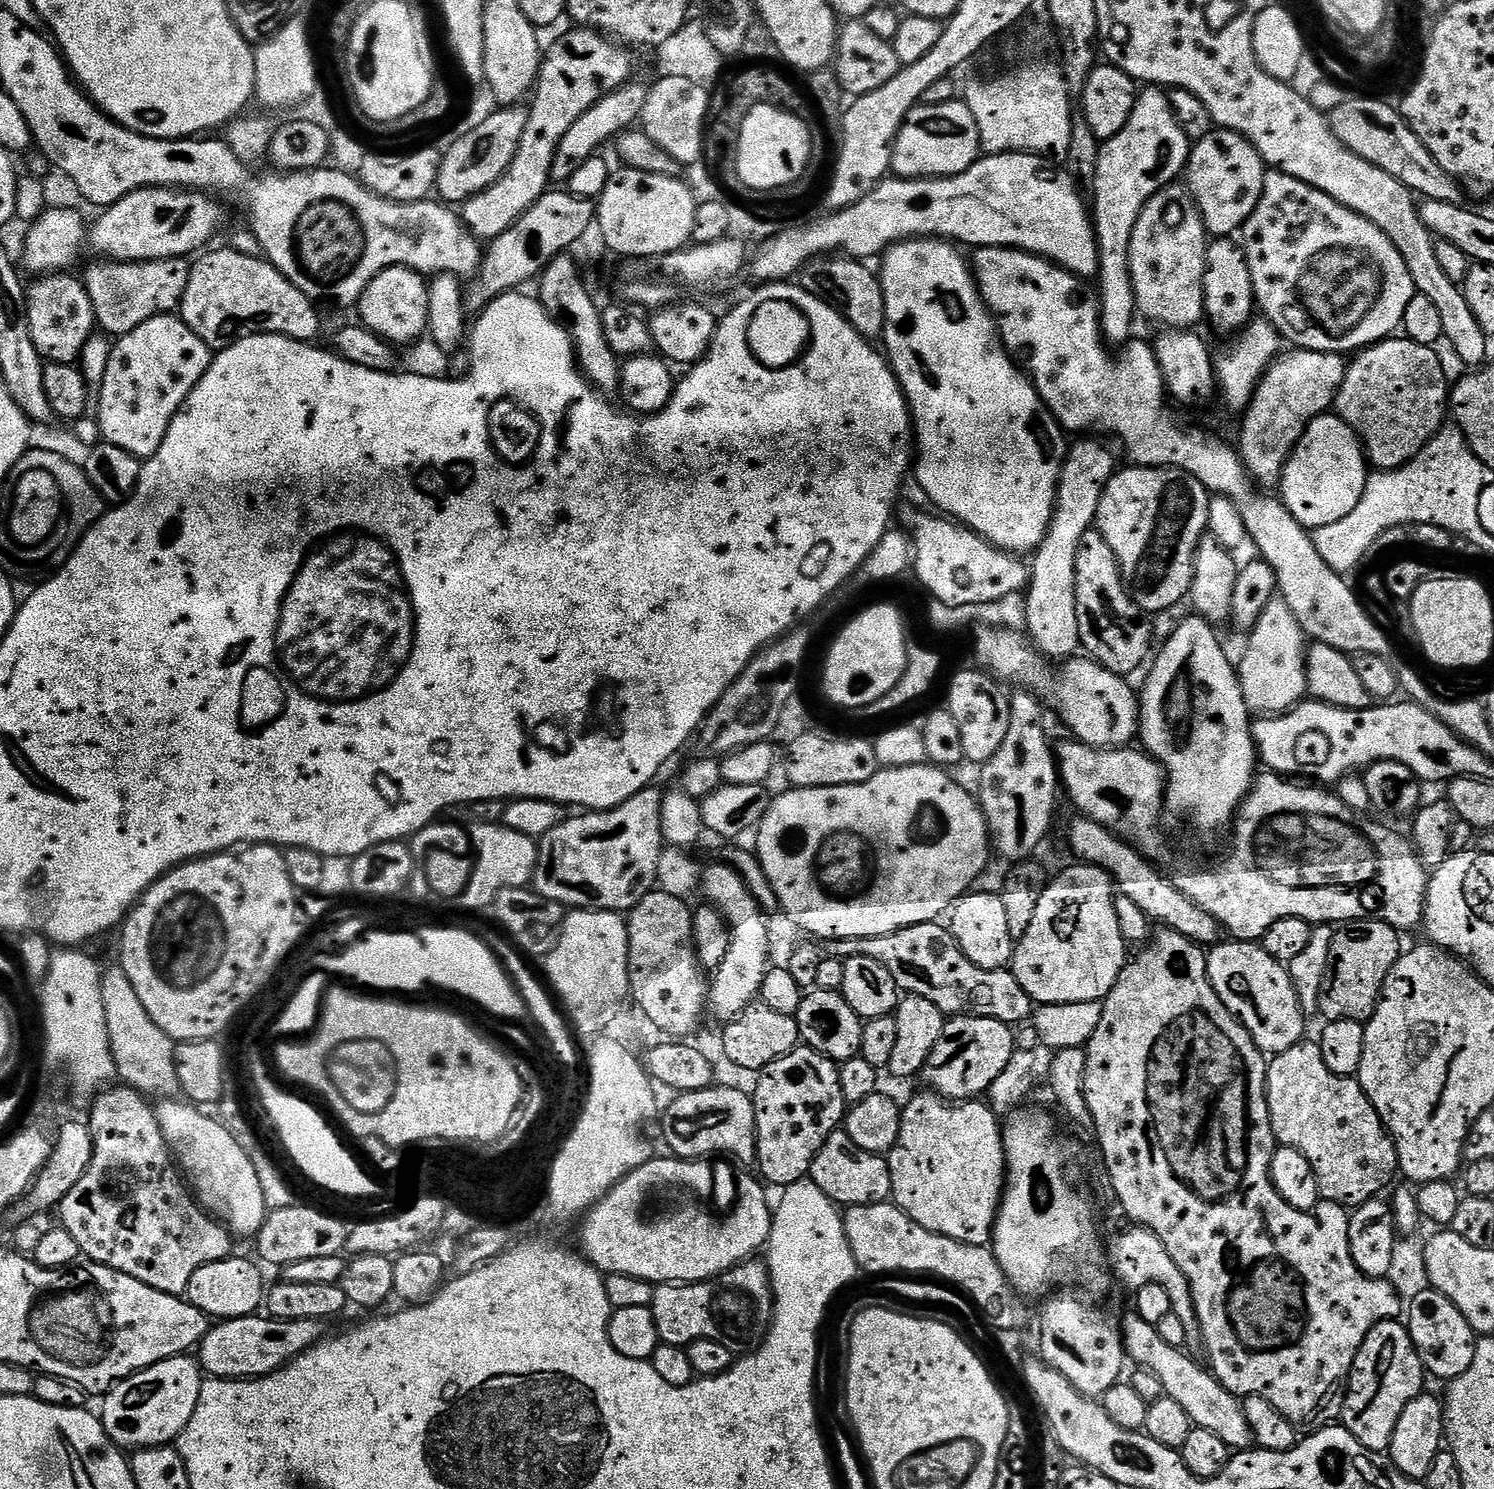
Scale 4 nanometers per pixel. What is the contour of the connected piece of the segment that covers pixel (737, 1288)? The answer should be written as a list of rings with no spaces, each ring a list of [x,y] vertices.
[[[753,1258],[745,1260],[744,1263],[734,1266],[730,1270],[726,1270],[720,1276],[715,1276],[713,1280],[703,1280],[697,1284],[657,1284],[654,1287],[651,1309],[662,1344],[682,1348],[693,1344],[695,1340],[709,1340],[710,1342],[722,1342],[722,1346],[726,1346],[733,1354],[747,1354],[753,1351],[754,1346],[759,1346],[764,1341],[765,1336],[768,1335],[768,1328],[772,1324],[772,1280],[768,1277],[768,1265],[763,1259]]]

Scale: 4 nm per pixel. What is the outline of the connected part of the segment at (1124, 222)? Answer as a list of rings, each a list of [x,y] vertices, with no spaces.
[[[1160,86],[1145,87],[1143,91],[1137,95],[1136,101],[1134,102],[1134,110],[1130,114],[1126,126],[1122,126],[1122,130],[1118,130],[1118,134],[1114,134],[1114,138],[1103,141],[1100,145],[1100,153],[1098,154],[1098,174],[1094,178],[1094,186],[1090,189],[1090,215],[1096,229],[1096,245],[1098,246],[1098,254],[1100,255],[1100,270],[1098,273],[1098,281],[1100,280],[1100,296],[1098,292],[1100,335],[1104,337],[1109,345],[1116,344],[1115,346],[1123,346],[1127,344],[1129,340],[1133,339],[1134,332],[1132,332],[1132,327],[1135,326],[1136,320],[1138,321],[1136,299],[1134,298],[1134,282],[1130,278],[1130,238],[1134,234],[1134,226],[1138,226],[1138,218],[1142,214],[1146,202],[1150,202],[1150,198],[1154,198],[1154,194],[1158,194],[1163,188],[1168,187],[1169,184],[1181,179],[1182,173],[1188,167],[1189,151],[1190,142],[1186,138],[1186,134],[1182,134],[1182,126],[1178,126],[1178,118],[1174,118],[1174,110],[1170,110],[1168,92]]]

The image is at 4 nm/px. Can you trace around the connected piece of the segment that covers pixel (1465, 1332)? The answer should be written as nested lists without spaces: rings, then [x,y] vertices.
[[[1428,1287],[1424,1293],[1410,1300],[1406,1316],[1407,1312],[1408,1333],[1418,1350],[1420,1361],[1431,1375],[1433,1372],[1438,1379],[1444,1380],[1443,1382],[1451,1382],[1466,1374],[1466,1370],[1470,1370],[1470,1362],[1474,1362],[1478,1334],[1462,1314],[1462,1310],[1458,1310],[1458,1306],[1450,1302],[1450,1298],[1446,1298],[1435,1288]]]

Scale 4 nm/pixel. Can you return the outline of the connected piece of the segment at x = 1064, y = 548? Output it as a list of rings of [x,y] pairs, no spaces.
[[[1092,438],[1077,439],[1080,441],[1065,451],[1060,481],[1056,483],[1052,521],[1042,542],[1031,553],[1028,586],[1023,597],[1024,620],[1028,623],[1027,639],[1039,655],[1052,662],[1075,657],[1081,651],[1076,597],[1076,563],[1080,543],[1087,532],[1093,531],[1098,502],[1118,468],[1115,454],[1106,445],[1088,439]]]

